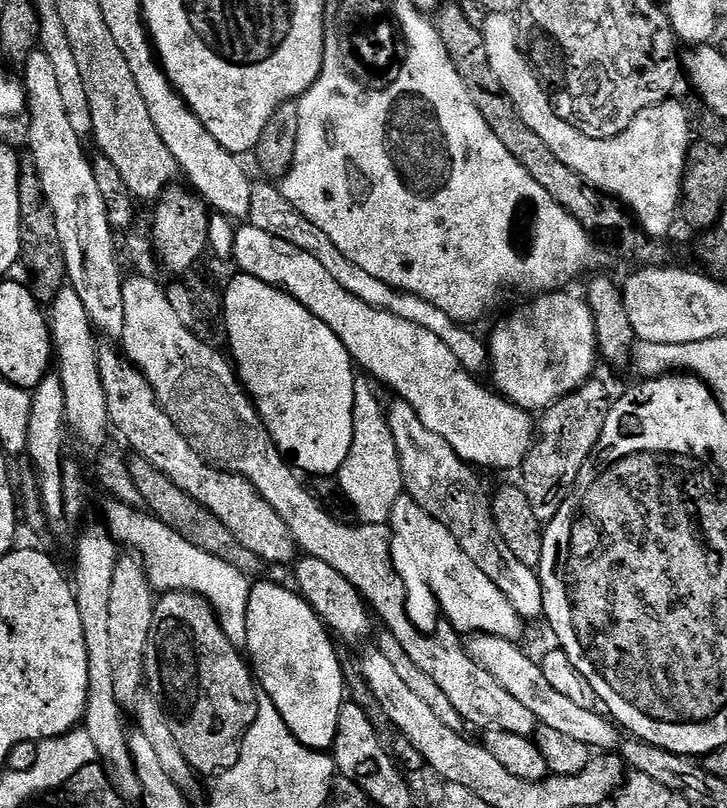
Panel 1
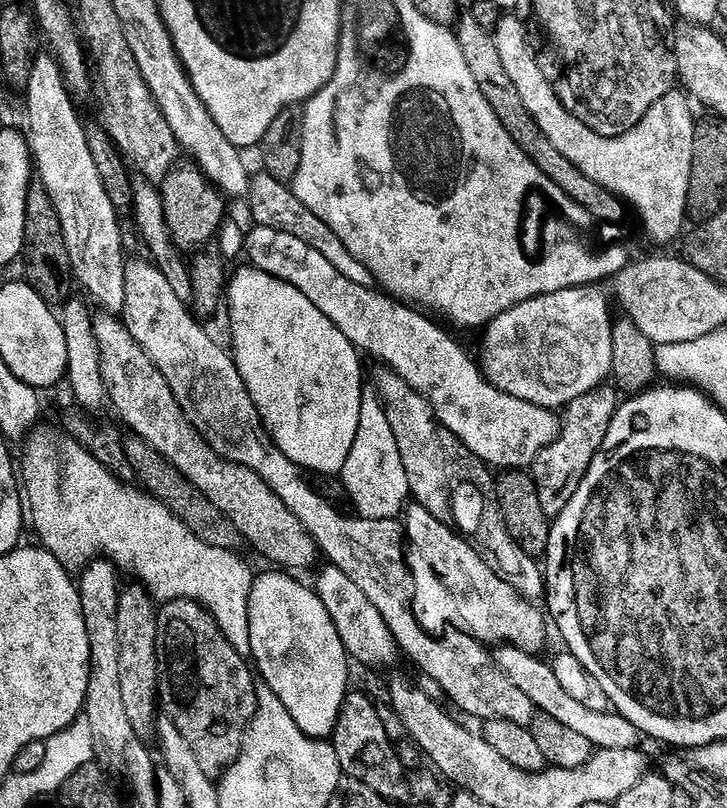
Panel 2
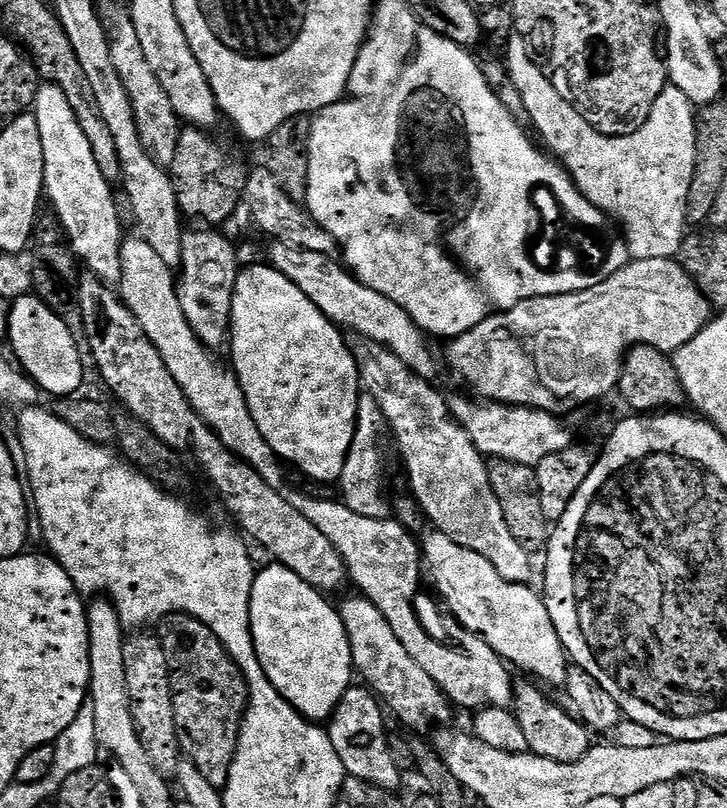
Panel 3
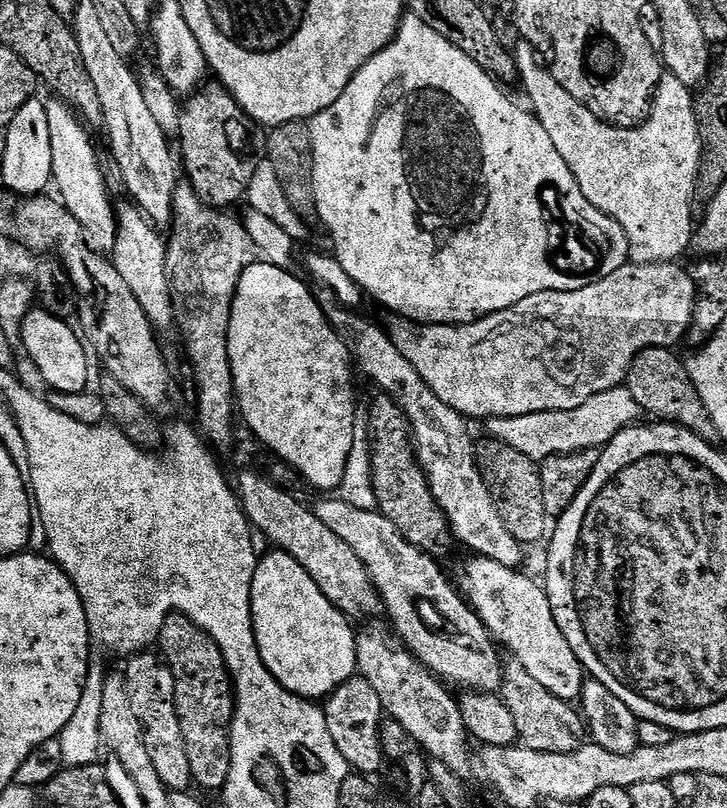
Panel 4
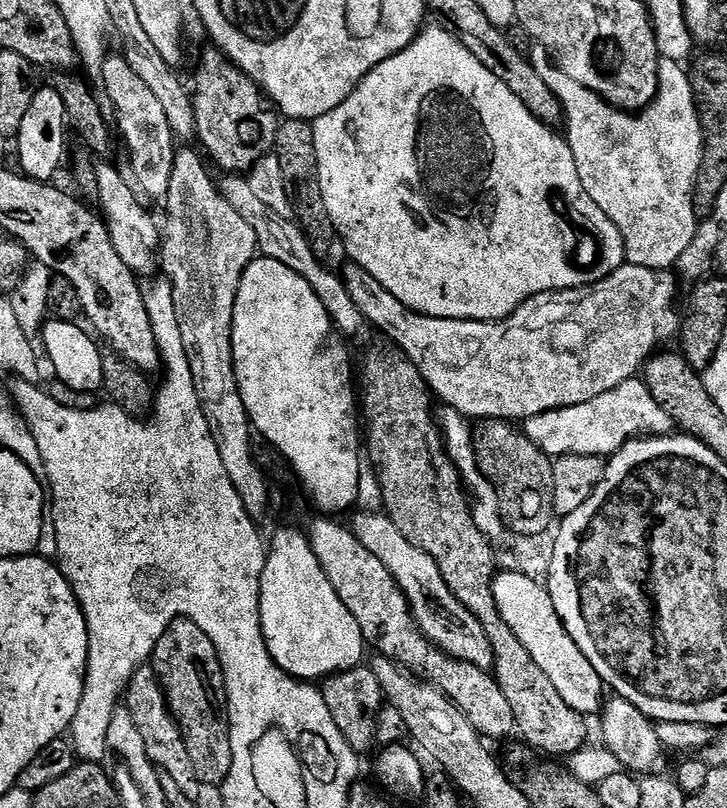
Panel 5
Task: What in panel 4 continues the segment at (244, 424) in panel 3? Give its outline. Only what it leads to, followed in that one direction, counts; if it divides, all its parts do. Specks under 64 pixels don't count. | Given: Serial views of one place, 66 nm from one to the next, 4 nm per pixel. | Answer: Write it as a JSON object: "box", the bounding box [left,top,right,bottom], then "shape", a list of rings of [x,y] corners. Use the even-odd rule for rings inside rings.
{"box":[110,202,174,330],"shape":[[[120,202],[116,209],[116,237],[110,253],[112,265],[122,274],[122,282],[130,286],[130,294],[138,298],[138,306],[146,310],[146,318],[157,330],[171,329],[174,324],[172,291],[166,274],[168,245],[156,226],[131,202]]]}

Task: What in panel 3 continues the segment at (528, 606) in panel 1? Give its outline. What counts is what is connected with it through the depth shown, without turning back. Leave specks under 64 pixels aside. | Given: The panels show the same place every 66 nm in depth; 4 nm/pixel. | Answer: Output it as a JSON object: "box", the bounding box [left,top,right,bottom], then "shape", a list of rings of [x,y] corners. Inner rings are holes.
{"box":[346,331,532,584],"shape":[[[349,331],[346,336],[348,349],[358,366],[358,374],[363,391],[378,402],[382,410],[390,436],[396,439],[396,448],[400,451],[400,460],[408,471],[408,484],[412,487],[414,497],[421,513],[432,519],[431,527],[437,532],[446,534],[454,542],[466,546],[475,553],[482,554],[494,566],[498,574],[507,581],[515,584],[528,584],[532,580],[531,553],[516,542],[504,519],[502,506],[498,503],[490,484],[487,459],[474,446],[474,442],[466,430],[456,420],[452,419],[448,411],[448,400],[435,387],[433,381],[424,380],[412,372],[398,355],[391,352],[384,344],[372,341],[368,337],[360,336],[357,332]]]}

